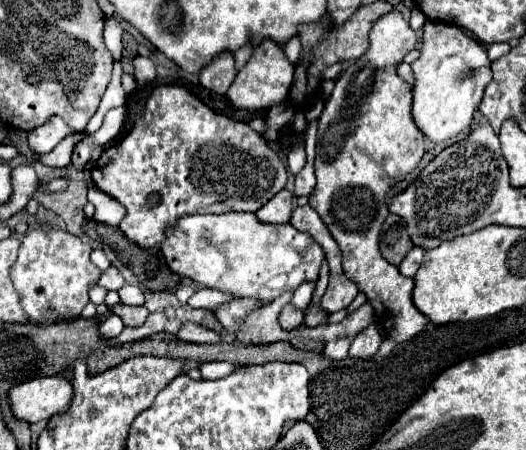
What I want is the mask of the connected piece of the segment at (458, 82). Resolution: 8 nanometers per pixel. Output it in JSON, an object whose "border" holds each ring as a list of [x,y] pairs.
{"border":[[[427,20],[423,26],[421,56],[411,64],[411,70],[415,78],[411,84],[411,114],[423,136],[433,144],[463,136],[473,122],[473,114],[477,112],[487,84],[493,80],[487,48],[455,24]]]}

